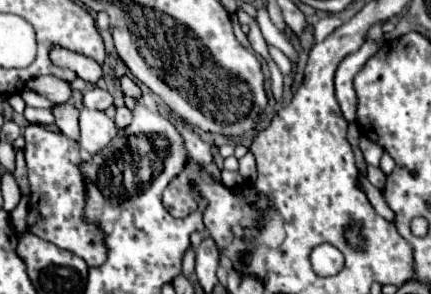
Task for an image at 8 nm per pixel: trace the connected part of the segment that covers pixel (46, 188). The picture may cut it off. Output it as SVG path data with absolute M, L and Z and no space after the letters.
M27 125L25 127L25 161L27 161L27 177L31 187L31 203L29 203L29 231L37 237L61 247L69 249L81 259L87 261L89 267L103 265L107 259L105 235L97 223L85 221L85 175L81 173L81 155L79 143L69 139L57 129L45 125Z

